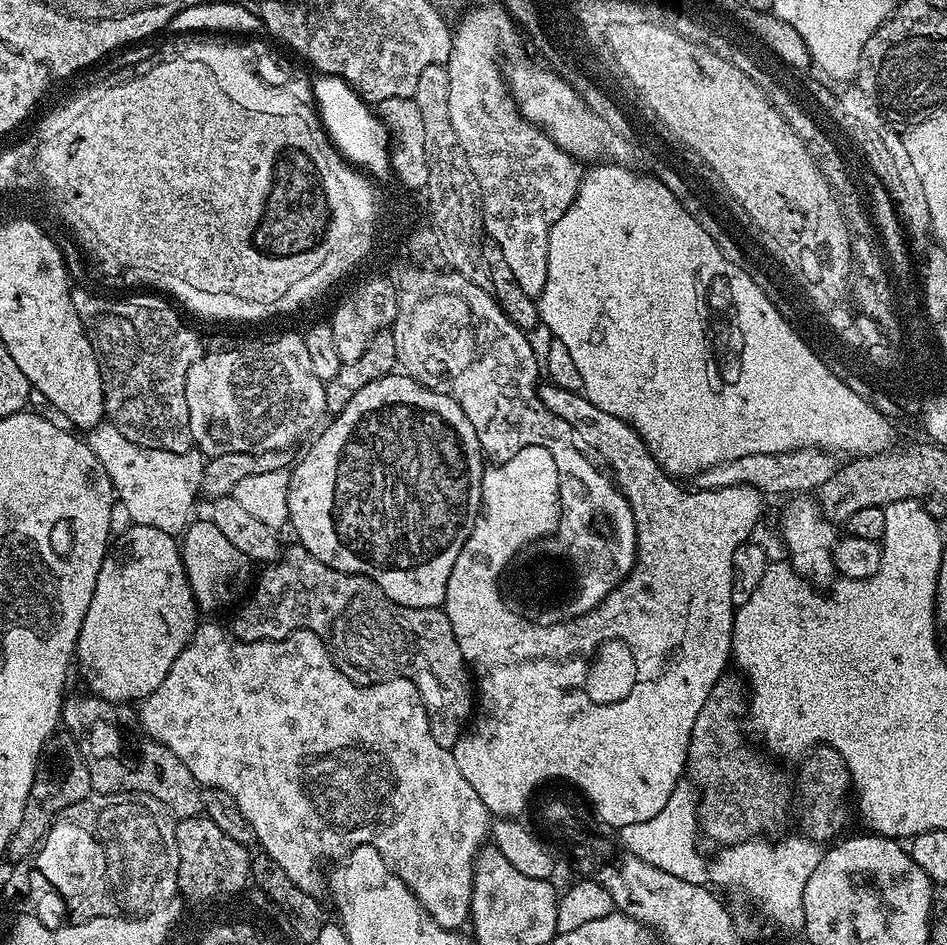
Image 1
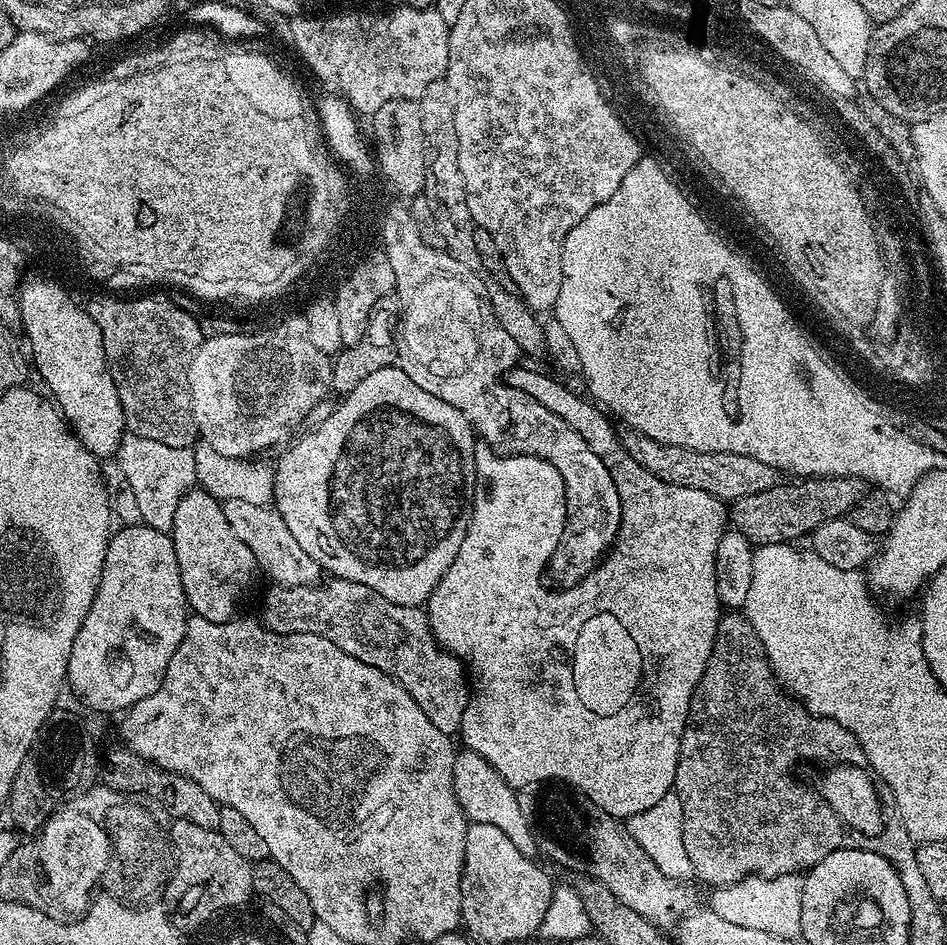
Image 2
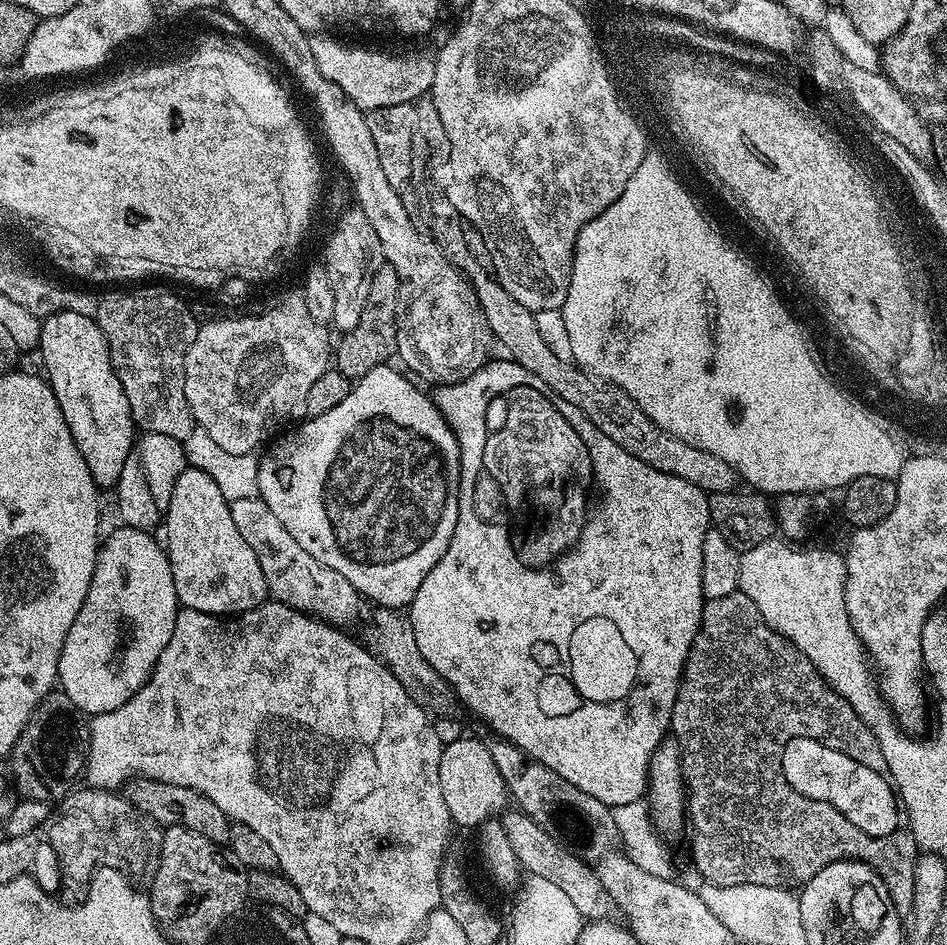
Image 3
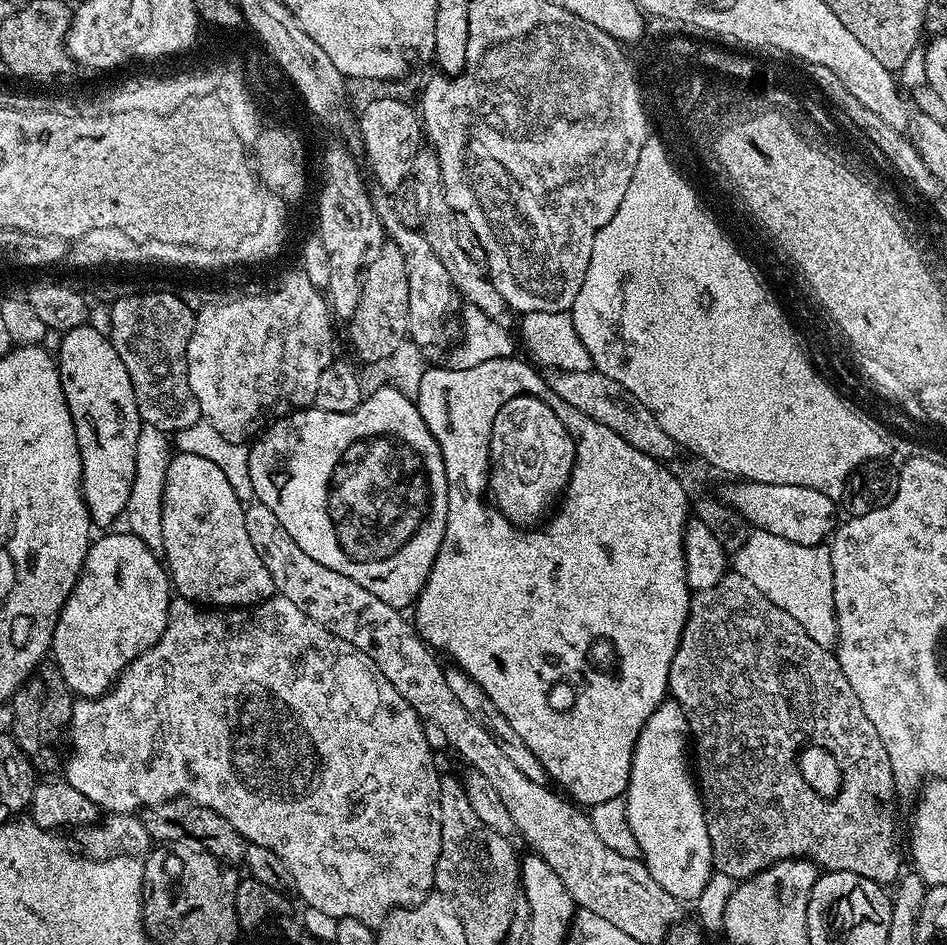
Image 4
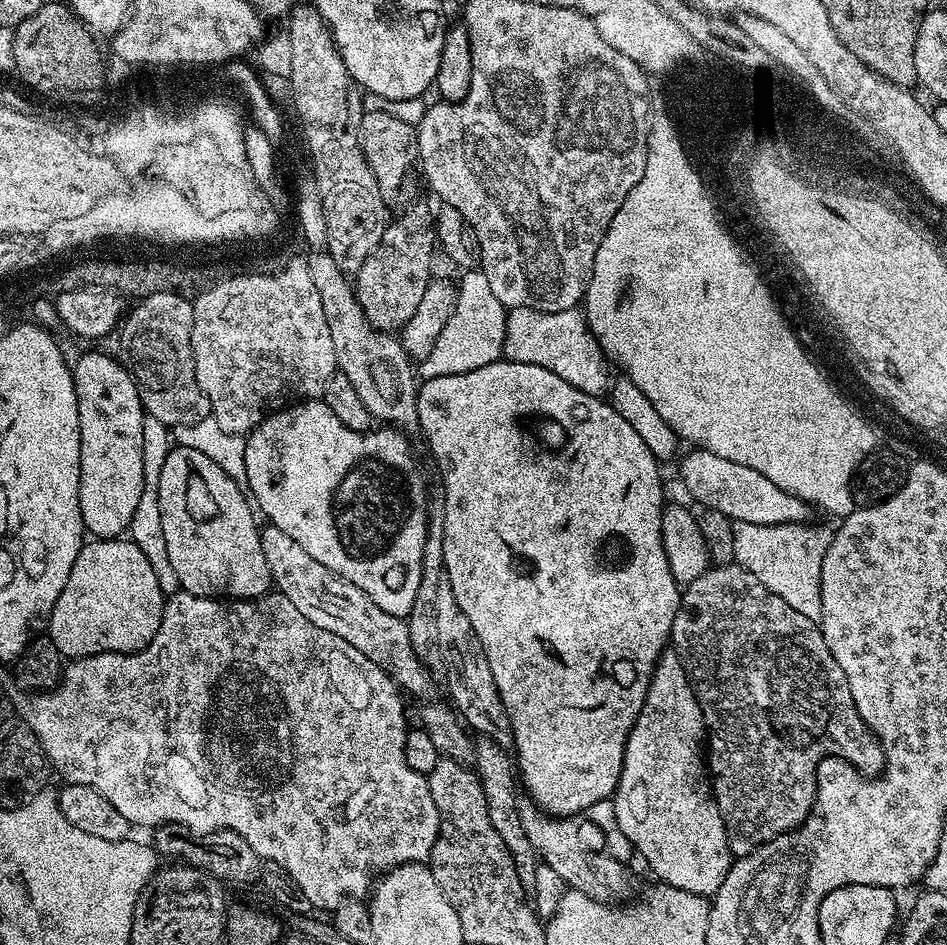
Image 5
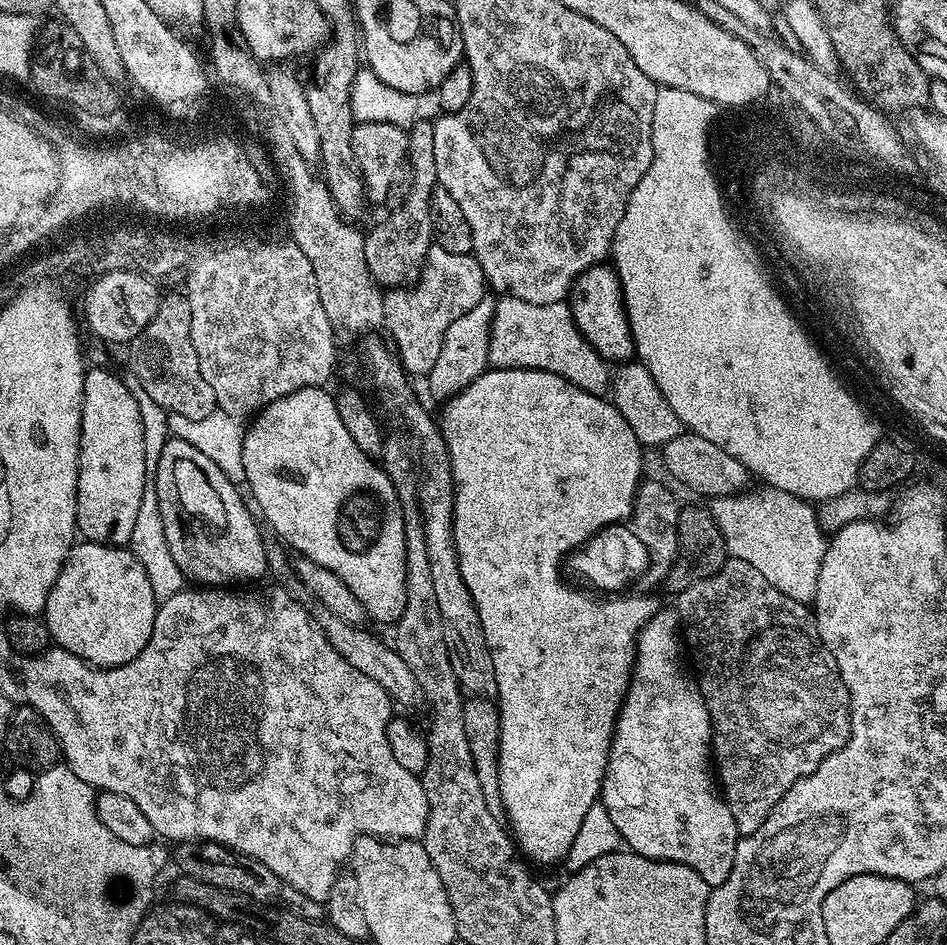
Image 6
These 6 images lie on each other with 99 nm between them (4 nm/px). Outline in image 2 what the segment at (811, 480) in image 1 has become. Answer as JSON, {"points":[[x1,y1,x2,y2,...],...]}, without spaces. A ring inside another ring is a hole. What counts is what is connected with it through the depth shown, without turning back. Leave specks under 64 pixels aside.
{"points":[[625,427,623,431,619,433,620,444,628,451,630,458,638,462,638,466,650,470,654,478,662,478,662,482,686,486,686,490,706,490,706,494,714,498,731,502,738,498,746,498,749,494,762,494,762,490,770,490,778,482,776,469,746,454,686,450,682,446,654,442,654,438,646,438,646,434,636,432,630,427]]}

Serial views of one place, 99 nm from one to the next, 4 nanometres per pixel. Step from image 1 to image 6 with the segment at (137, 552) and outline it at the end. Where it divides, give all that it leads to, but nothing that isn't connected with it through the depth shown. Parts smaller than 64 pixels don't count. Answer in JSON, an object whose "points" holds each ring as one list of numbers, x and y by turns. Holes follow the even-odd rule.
{"points":[[80,542,66,558,42,613,55,647,65,648,98,668,117,668,142,654,154,630,158,601,142,570,142,562,127,547]]}

